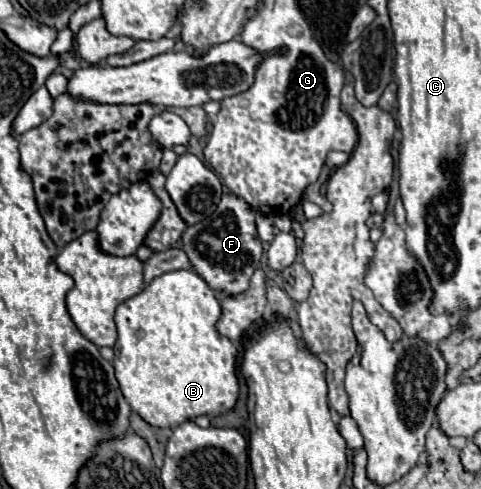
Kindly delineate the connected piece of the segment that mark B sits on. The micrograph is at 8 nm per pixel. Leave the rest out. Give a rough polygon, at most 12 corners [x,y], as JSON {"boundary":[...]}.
{"boundary":[[191,270],[115,310],[129,406],[175,428],[229,412],[237,348]]}

